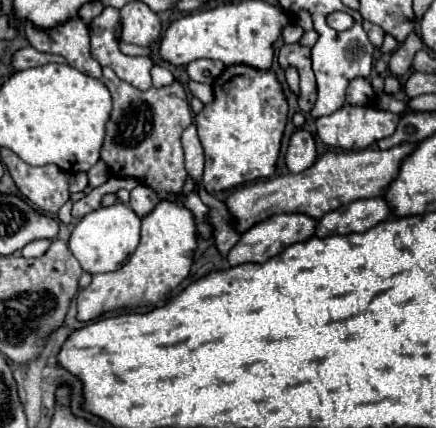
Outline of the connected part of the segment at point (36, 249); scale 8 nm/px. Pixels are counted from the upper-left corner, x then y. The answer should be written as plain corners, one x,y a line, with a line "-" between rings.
34,240
34,242
30,242
30,244
26,244
26,246
22,248
22,256
24,256
24,258
38,258
38,256
42,256
48,248
50,248
50,242
48,242
48,240

